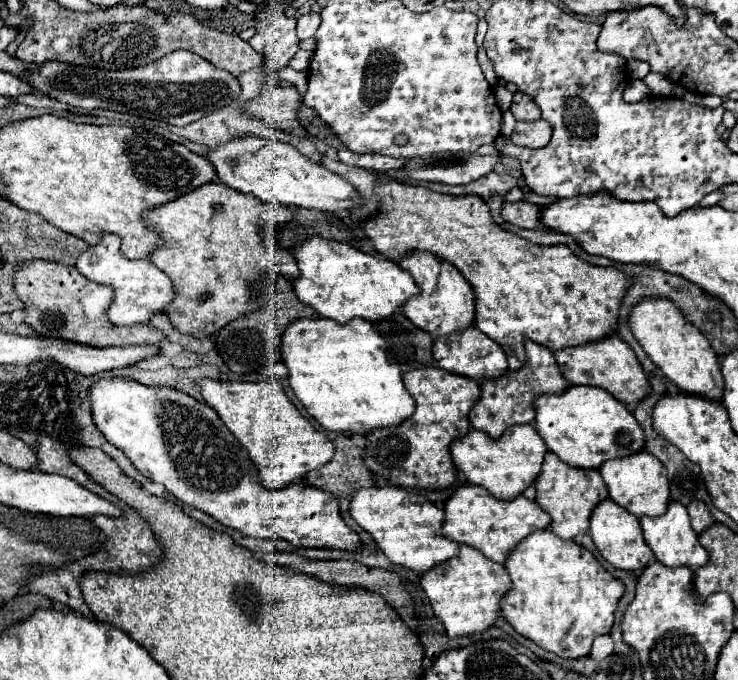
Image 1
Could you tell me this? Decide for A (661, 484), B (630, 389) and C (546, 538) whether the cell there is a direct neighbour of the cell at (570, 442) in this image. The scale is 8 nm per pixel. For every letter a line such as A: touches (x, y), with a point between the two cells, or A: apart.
A: touches (620, 457)
B: touches (605, 390)
C: apart

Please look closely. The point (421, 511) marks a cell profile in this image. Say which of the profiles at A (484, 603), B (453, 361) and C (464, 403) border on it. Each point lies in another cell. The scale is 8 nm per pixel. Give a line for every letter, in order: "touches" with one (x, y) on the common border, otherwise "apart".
A: touches (441, 562)
B: apart
C: touches (400, 486)

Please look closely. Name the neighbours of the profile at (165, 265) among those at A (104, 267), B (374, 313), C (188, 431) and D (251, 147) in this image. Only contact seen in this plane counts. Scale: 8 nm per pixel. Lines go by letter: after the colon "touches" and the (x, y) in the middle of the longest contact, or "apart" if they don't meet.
A: touches (169, 280)
B: touches (296, 265)
C: apart
D: touches (251, 194)

